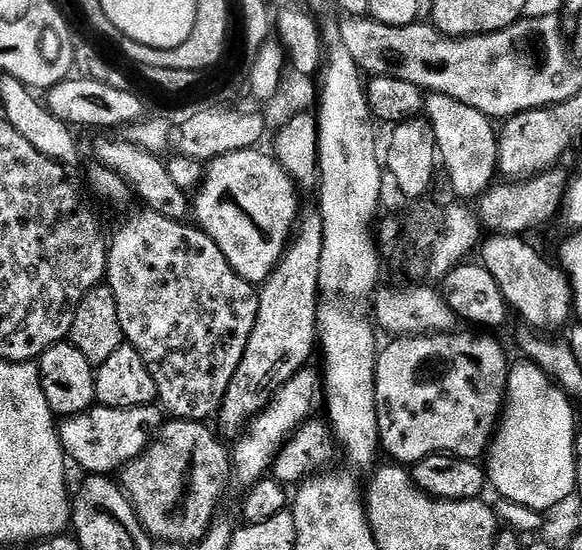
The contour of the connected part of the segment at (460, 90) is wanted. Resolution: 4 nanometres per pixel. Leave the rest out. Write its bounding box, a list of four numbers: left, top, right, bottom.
[338,16,560,120]

